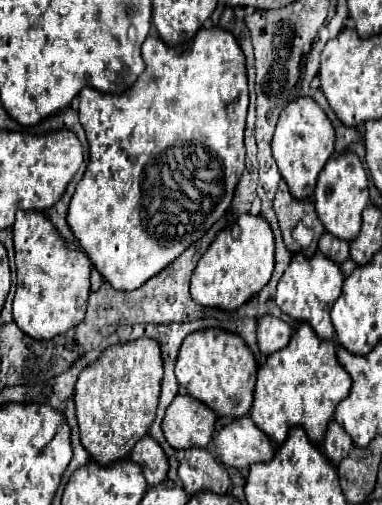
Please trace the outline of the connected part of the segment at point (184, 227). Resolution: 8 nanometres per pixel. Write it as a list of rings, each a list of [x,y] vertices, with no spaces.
[[[219,26],[213,28],[201,28],[193,40],[187,44],[167,46],[159,36],[149,34],[141,46],[143,60],[147,64],[145,72],[135,80],[131,88],[127,88],[119,96],[103,94],[95,88],[85,86],[79,92],[81,104],[79,104],[79,120],[87,132],[89,140],[89,164],[81,178],[81,182],[75,188],[75,194],[69,204],[67,224],[73,230],[73,234],[79,238],[81,248],[89,254],[93,266],[101,272],[101,276],[113,284],[113,288],[119,290],[135,290],[141,284],[145,284],[151,276],[161,272],[165,266],[169,266],[179,254],[183,254],[193,242],[197,242],[229,208],[233,190],[241,178],[241,172],[245,168],[245,146],[243,146],[243,132],[245,132],[245,118],[247,118],[247,106],[249,106],[249,94],[247,94],[247,70],[245,70],[245,56],[235,40],[235,36],[229,30],[223,30]]]

